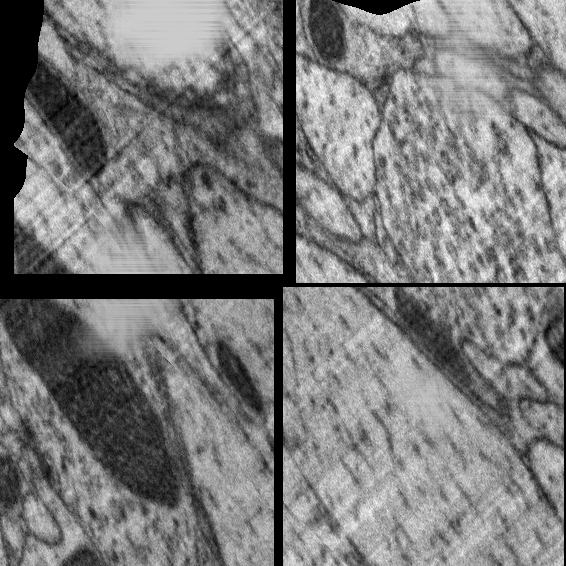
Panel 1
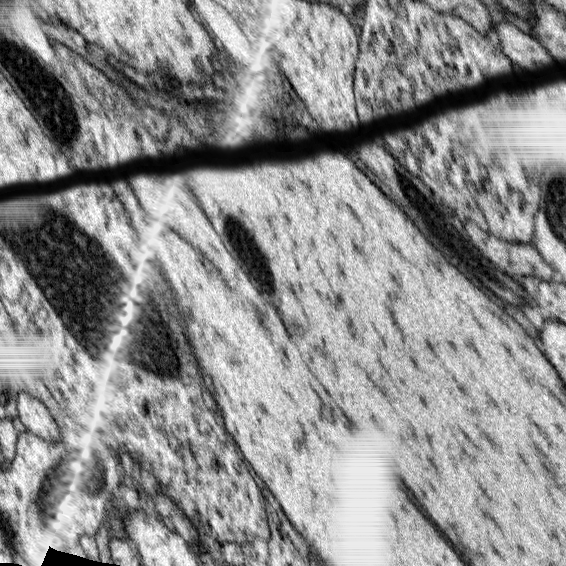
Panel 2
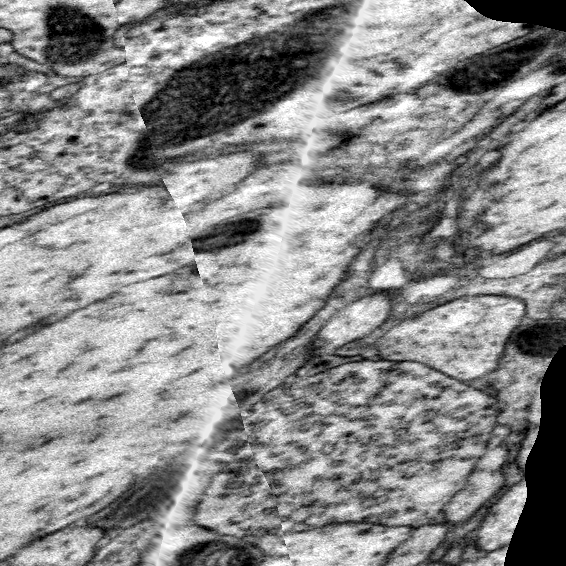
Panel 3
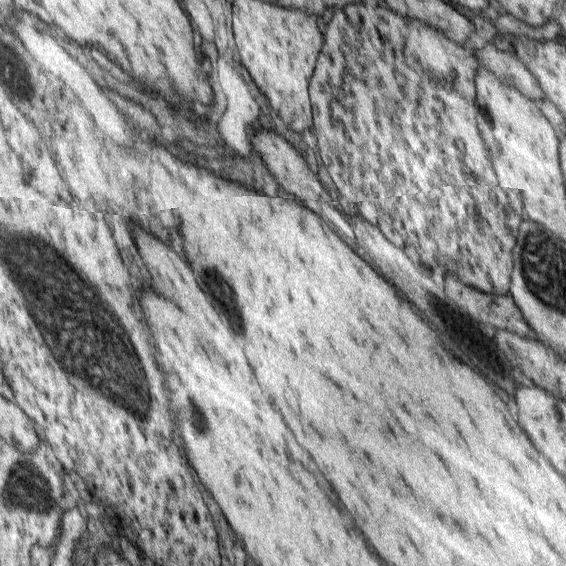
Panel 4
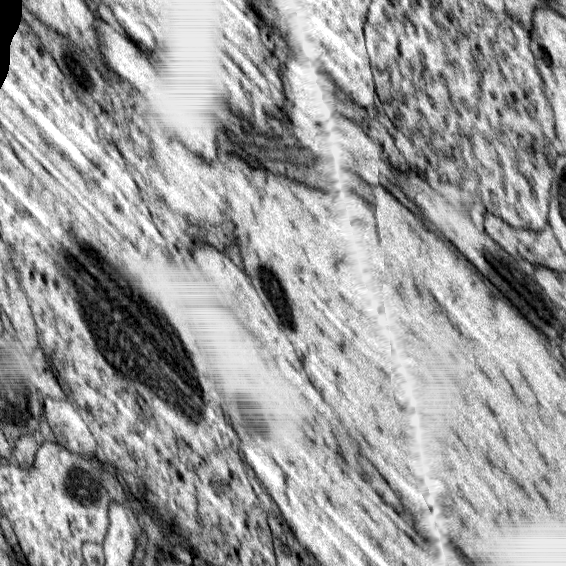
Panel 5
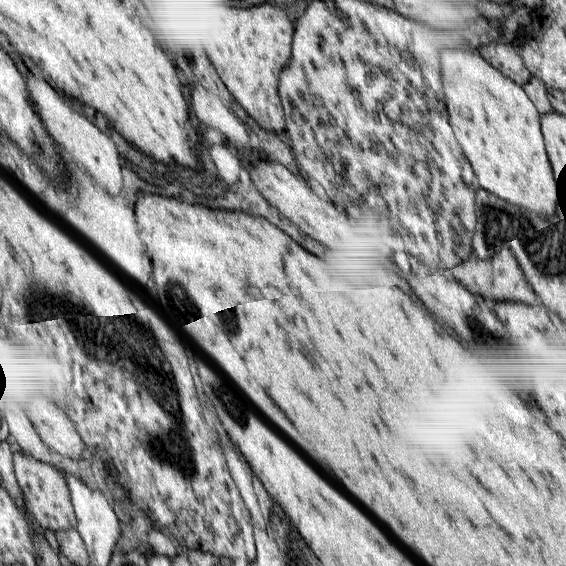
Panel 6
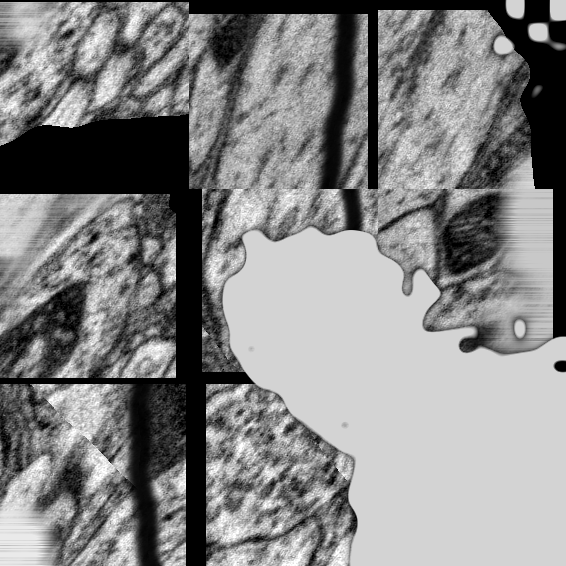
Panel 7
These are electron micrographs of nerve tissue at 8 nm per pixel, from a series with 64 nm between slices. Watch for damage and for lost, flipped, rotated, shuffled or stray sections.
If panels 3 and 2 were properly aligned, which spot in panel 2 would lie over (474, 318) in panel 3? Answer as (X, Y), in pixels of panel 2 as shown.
(290, 36)

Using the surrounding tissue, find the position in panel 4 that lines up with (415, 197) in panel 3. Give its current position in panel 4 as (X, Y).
(150, 123)

